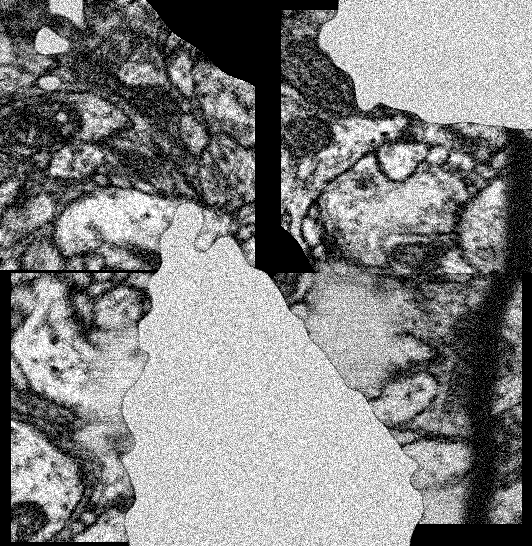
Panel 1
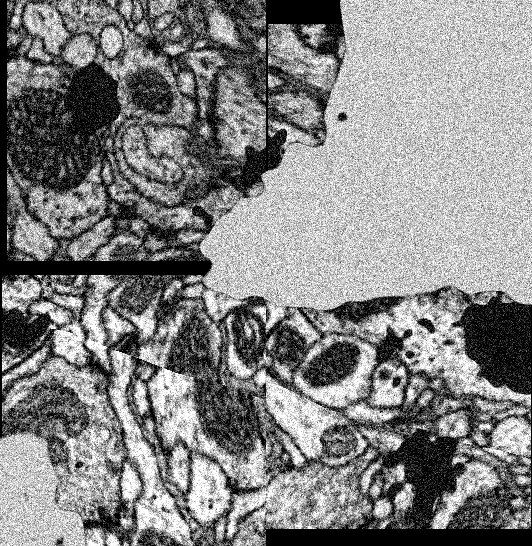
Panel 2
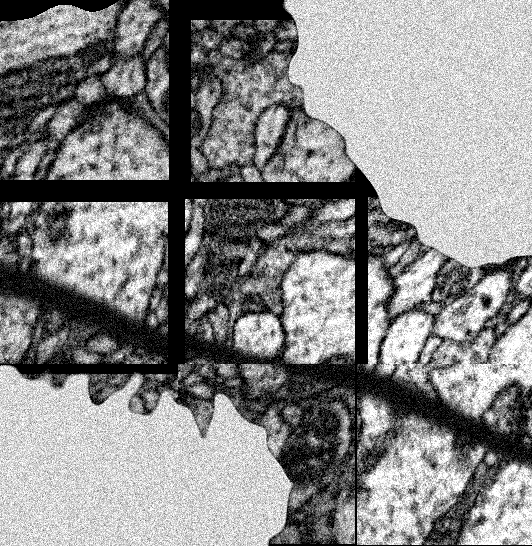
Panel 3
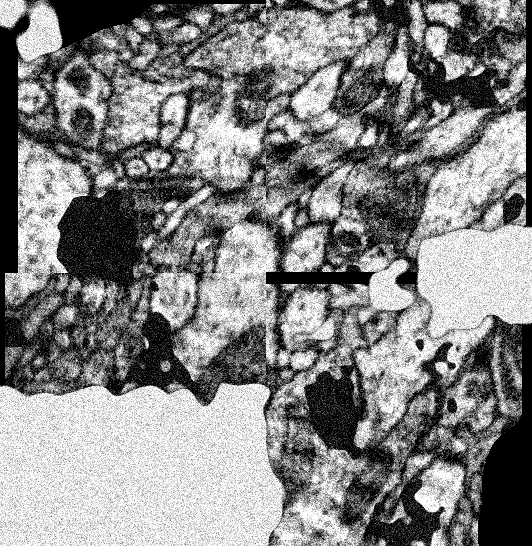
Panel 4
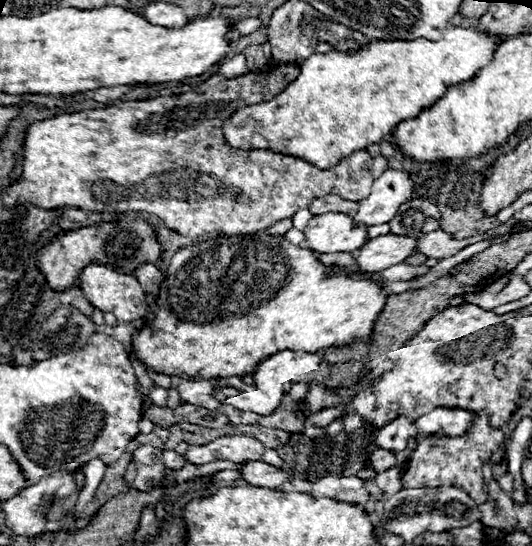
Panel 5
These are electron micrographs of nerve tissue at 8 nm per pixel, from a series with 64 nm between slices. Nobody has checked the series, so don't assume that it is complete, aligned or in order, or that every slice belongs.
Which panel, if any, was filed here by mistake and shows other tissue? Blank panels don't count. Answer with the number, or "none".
2

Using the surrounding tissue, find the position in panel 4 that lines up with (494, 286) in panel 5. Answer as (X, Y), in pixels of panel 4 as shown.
(270, 148)

